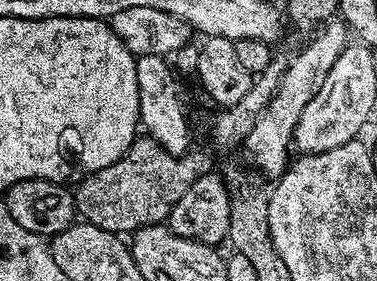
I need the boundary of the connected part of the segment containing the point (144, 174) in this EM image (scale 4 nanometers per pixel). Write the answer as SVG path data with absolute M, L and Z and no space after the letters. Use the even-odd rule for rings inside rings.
M140 134L128 147L128 153L118 162L97 172L91 172L89 176L83 177L77 183L80 185L75 185L76 211L87 223L98 226L102 230L117 234L131 234L138 228L145 228L147 224L167 221L170 210L174 210L174 205L178 203L178 198L182 198L182 194L186 194L186 190L194 186L197 178L212 171L212 160L206 153L189 150L182 156L176 156L172 152L167 152L151 136Z

